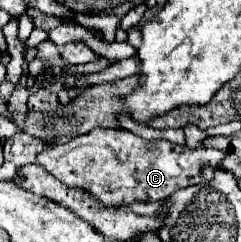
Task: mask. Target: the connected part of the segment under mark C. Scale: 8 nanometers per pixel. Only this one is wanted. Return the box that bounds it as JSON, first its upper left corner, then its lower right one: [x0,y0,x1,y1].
[37,129,223,205]

